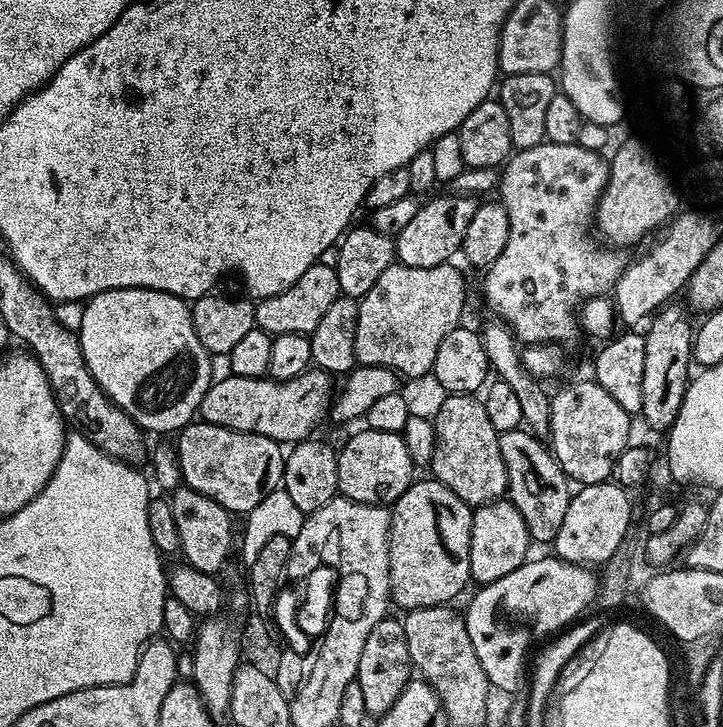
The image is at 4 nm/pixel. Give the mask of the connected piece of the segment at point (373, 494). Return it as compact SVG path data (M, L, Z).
M365 427L364 432L356 432L339 449L338 492L348 500L359 504L395 504L403 492L414 482L412 454L403 435L399 432L383 432Z

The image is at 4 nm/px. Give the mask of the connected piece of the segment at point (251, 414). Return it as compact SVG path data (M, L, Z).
M319 366L309 367L288 380L264 376L222 376L209 384L198 412L205 421L223 428L258 432L277 442L299 442L313 435L312 427L315 426L316 419L324 411L329 411L334 396L331 378L333 379Z

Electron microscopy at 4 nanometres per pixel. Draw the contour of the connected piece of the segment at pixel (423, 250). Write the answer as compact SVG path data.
M456 194L460 196L433 195L429 204L420 204L414 218L406 222L406 226L395 237L396 260L408 266L438 266L447 264L453 259L452 255L461 251L466 226L470 226L470 218L474 218L478 200L472 194Z

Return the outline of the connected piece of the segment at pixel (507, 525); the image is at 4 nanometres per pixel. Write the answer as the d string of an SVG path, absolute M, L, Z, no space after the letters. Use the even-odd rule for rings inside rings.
M499 498L481 504L473 511L470 526L470 577L477 585L492 584L498 578L518 570L529 559L530 537L522 514L513 506L511 500Z

